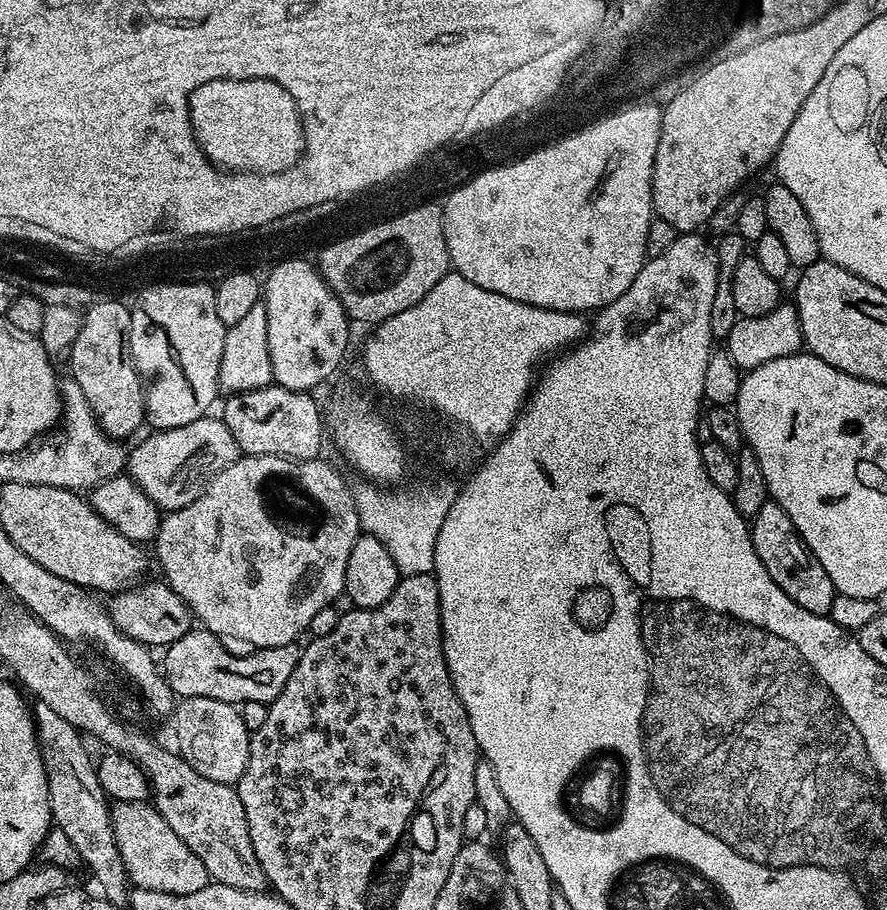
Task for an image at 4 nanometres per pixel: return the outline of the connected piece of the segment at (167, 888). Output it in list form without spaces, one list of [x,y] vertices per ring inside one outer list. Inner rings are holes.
[[[148,802],[139,804],[111,805],[112,826],[117,848],[124,860],[129,881],[135,887],[163,892],[197,892],[210,883],[206,866],[202,866],[198,854],[166,826],[166,818],[155,806]]]

